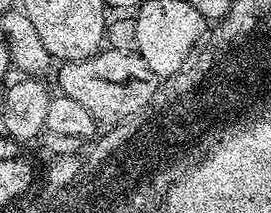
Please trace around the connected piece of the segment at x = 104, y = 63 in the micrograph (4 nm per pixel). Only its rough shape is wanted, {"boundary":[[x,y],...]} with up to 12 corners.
{"boundary":[[107,48],[58,65],[59,88],[96,122],[130,121],[160,77]]}

